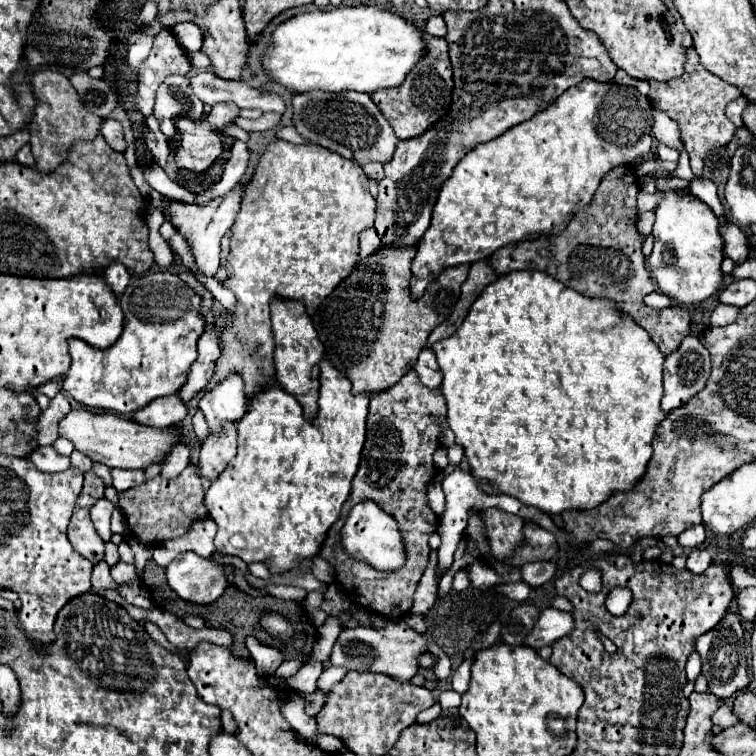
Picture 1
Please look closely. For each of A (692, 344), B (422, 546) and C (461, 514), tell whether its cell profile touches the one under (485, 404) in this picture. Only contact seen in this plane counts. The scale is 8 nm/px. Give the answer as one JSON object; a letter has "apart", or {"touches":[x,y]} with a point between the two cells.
{"A":{"touches":[663,386]},"B":{"touches":[445,403]},"C":{"touches":[524,503]}}

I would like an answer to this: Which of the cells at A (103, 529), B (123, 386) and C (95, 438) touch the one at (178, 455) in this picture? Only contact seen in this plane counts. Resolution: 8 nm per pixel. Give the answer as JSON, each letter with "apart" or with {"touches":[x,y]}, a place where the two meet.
{"A":"apart","B":"apart","C":{"touches":[169,452]}}

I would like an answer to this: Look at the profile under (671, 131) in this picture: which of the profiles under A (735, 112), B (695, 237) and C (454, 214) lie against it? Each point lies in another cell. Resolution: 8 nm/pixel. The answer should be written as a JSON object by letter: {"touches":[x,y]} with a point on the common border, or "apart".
{"A":"apart","B":"apart","C":{"touches":[652,124]}}

